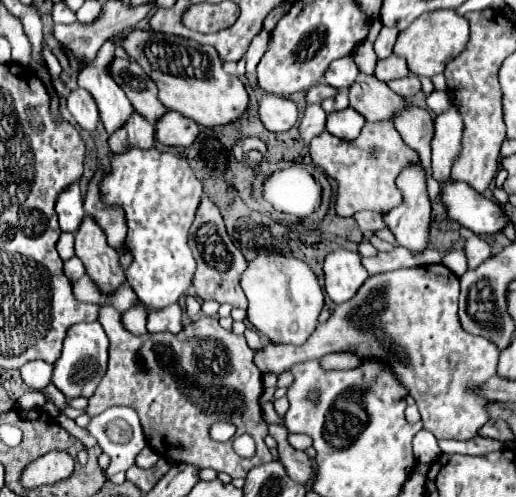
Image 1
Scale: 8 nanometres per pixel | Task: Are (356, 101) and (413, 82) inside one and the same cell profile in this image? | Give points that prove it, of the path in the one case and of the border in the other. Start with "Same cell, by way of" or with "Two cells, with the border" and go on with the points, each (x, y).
Two cells, with the border (388, 84), (388, 87), (390, 87), (390, 89), (394, 91), (396, 95), (400, 95), (400, 97), (405, 97), (408, 100)

